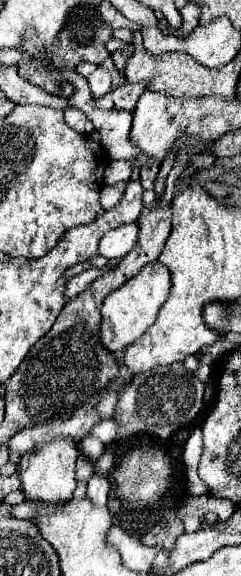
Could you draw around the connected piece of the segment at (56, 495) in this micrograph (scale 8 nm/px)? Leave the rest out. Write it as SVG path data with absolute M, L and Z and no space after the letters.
M71 438L55 440L45 444L41 450L35 450L21 458L21 480L23 492L29 500L43 500L43 502L67 502L75 492L75 460L79 450Z

